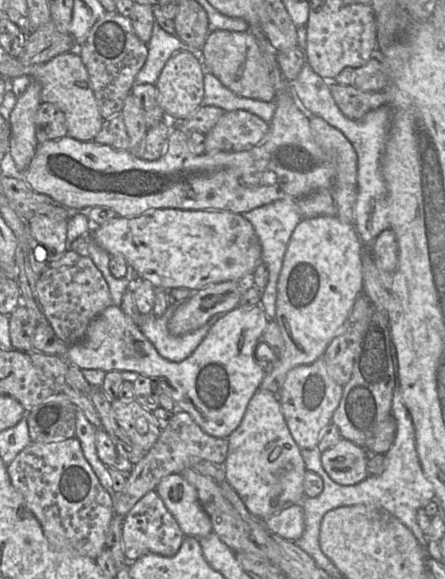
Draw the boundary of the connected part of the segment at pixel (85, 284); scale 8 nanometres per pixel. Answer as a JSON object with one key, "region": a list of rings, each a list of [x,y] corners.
{"region":[[[81,256],[74,265],[45,270],[38,277],[35,292],[46,320],[68,346],[80,341],[91,320],[111,305],[110,290],[104,276],[85,256]]]}

